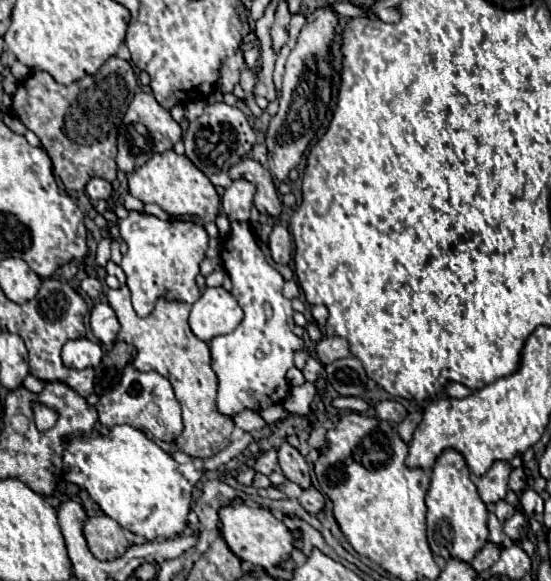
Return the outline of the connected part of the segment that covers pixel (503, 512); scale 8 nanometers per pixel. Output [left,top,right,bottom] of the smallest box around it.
[494,500,516,522]

